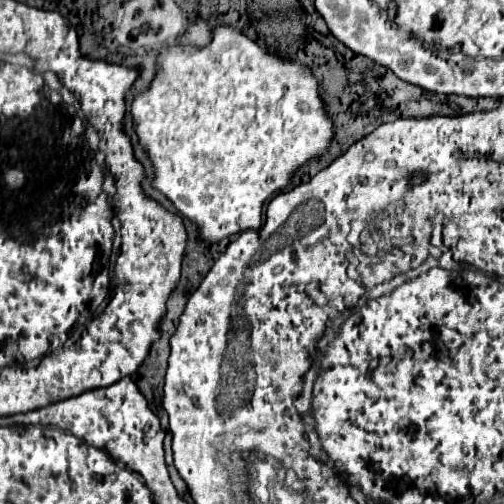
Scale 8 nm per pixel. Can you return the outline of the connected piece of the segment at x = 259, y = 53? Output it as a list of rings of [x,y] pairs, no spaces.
[[[232,27],[214,29],[214,39],[204,49],[196,49],[196,47],[190,47],[190,45],[186,45],[186,47],[172,45],[168,49],[162,49],[160,57],[158,57],[158,67],[156,67],[156,79],[152,81],[152,85],[146,93],[134,97],[132,117],[134,117],[134,123],[136,123],[140,143],[144,143],[146,151],[150,153],[150,159],[154,163],[154,169],[156,169],[156,177],[152,181],[154,187],[160,189],[170,201],[174,201],[174,207],[182,215],[186,215],[188,219],[198,223],[202,239],[214,241],[214,243],[232,235],[232,233],[240,233],[240,231],[246,231],[246,229],[258,229],[260,227],[262,203],[270,195],[274,195],[278,189],[284,189],[288,185],[292,173],[300,165],[304,165],[312,157],[318,157],[318,155],[326,153],[326,149],[332,141],[332,121],[328,119],[328,115],[324,111],[324,103],[318,99],[318,81],[312,77],[310,69],[302,67],[300,63],[282,61],[282,59],[270,55],[266,49],[258,47],[254,41],[250,41],[246,35],[238,33]]]

